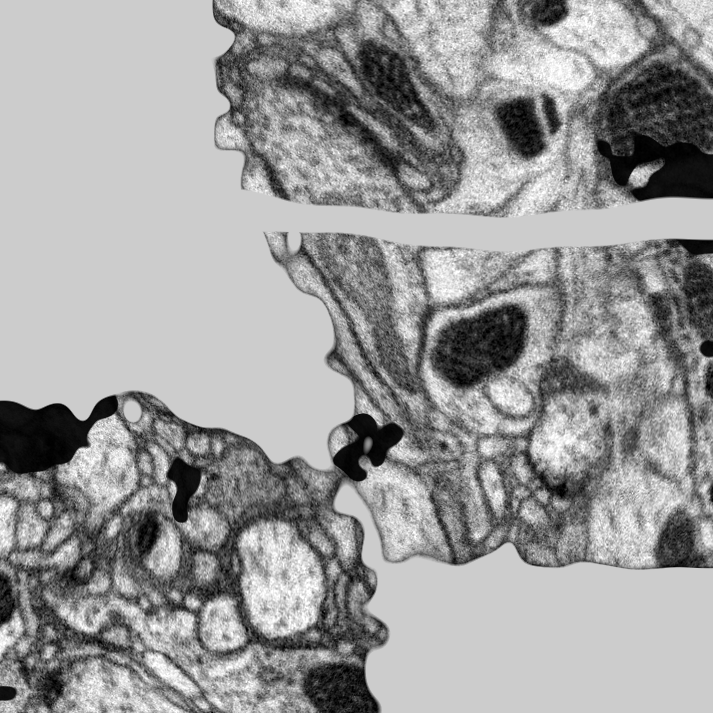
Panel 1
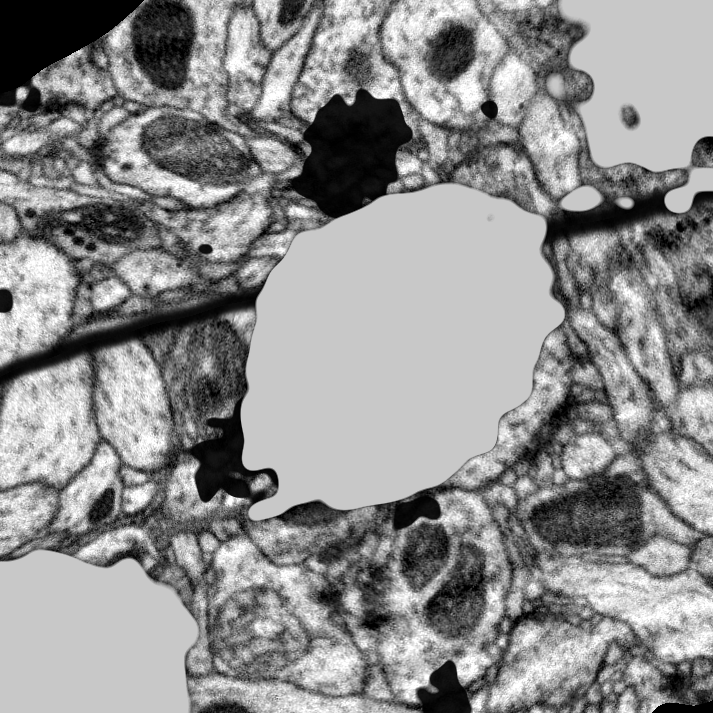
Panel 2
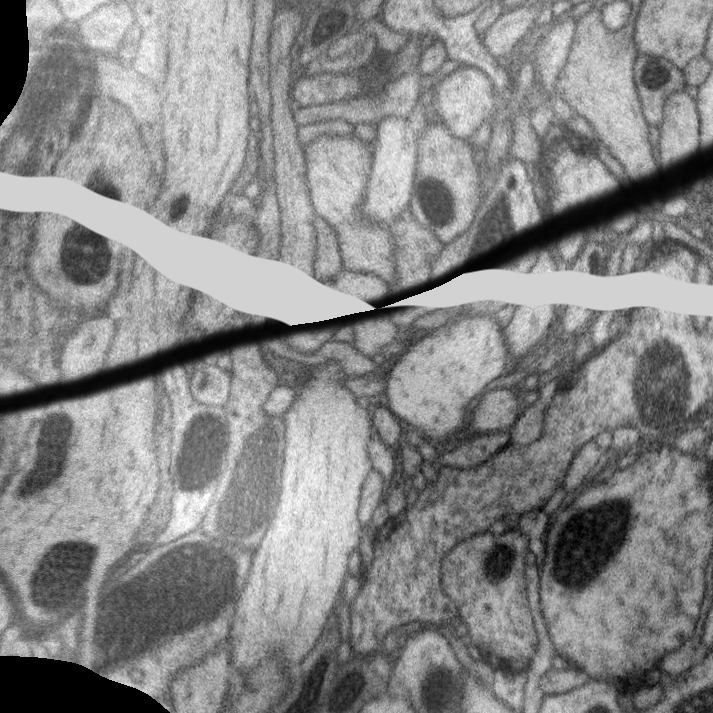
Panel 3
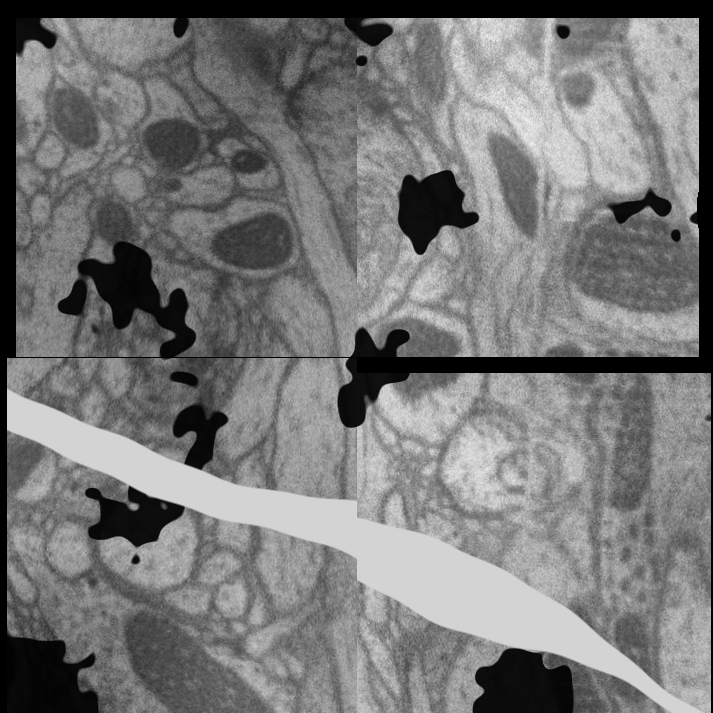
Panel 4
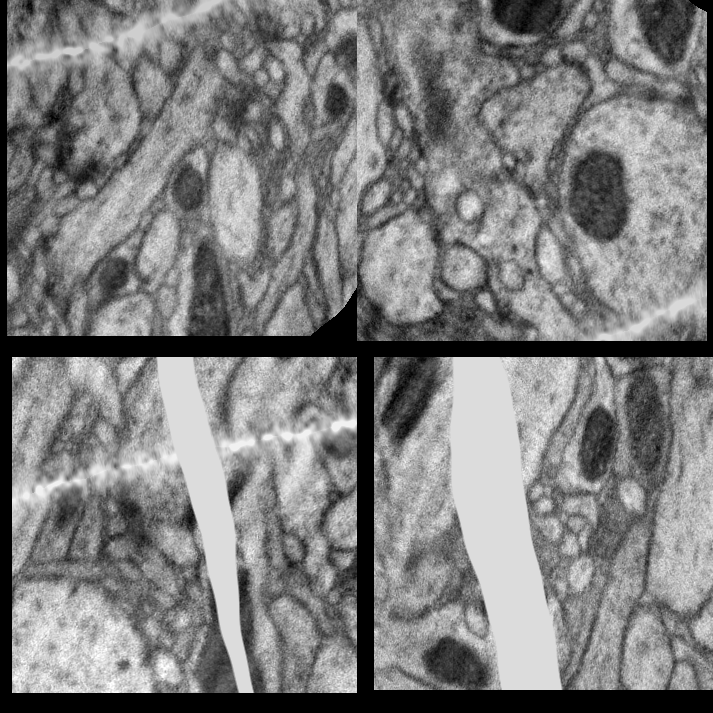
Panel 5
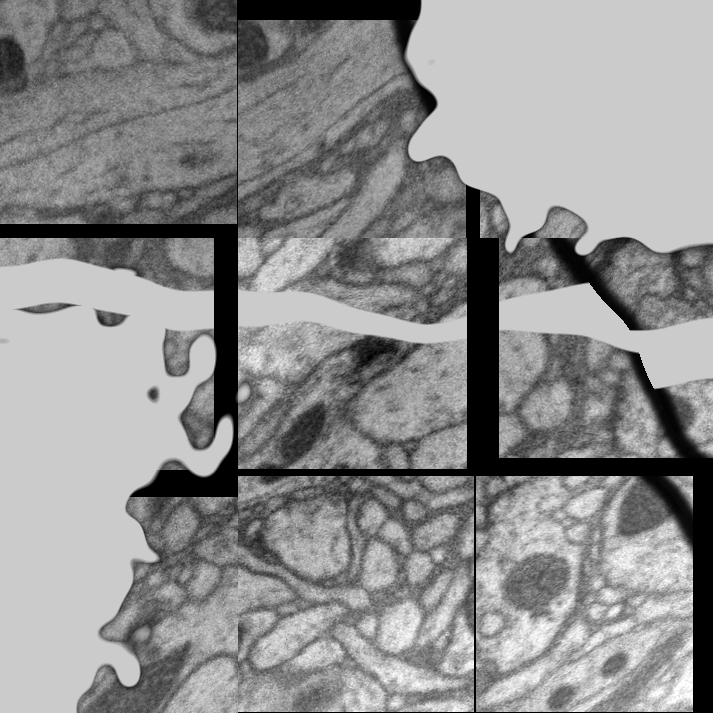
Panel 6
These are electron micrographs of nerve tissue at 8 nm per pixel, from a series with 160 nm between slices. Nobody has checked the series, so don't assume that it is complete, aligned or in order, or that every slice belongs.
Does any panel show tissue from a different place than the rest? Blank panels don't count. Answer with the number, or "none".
2

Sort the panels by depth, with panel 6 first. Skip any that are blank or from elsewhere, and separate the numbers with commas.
6, 3, 5, 1, 4

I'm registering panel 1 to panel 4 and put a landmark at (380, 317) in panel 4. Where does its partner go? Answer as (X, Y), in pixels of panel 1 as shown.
(413, 344)

